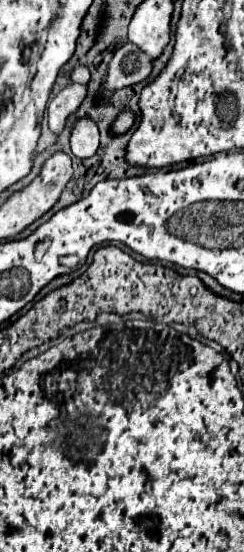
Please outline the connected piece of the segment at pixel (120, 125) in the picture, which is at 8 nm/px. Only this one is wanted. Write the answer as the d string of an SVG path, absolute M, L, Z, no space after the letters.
M125 110L125 112L123 112L123 114L119 114L119 118L113 122L111 130L113 130L115 134L123 134L123 132L127 132L127 130L133 126L133 122L135 122L135 116L133 116L133 112Z

